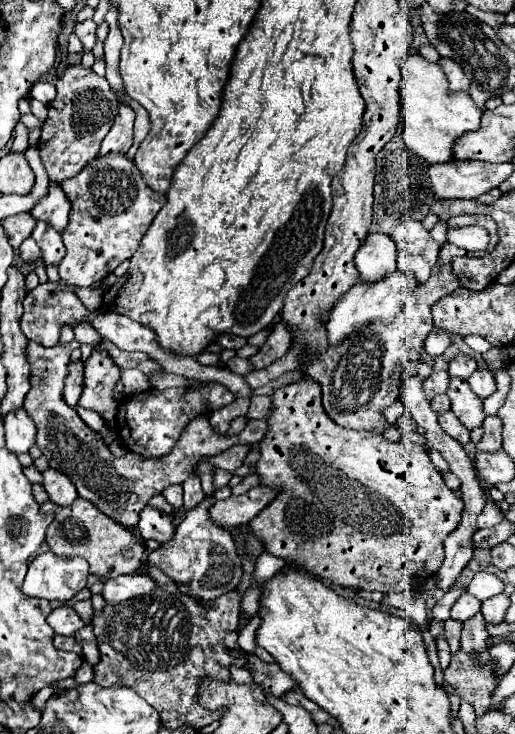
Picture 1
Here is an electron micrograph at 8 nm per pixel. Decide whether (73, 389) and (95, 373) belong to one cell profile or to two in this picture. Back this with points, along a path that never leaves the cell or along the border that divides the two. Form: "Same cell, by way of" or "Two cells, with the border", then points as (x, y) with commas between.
Two cells, with the border (79, 405), (80, 396), (83, 396), (84, 391), (84, 362)

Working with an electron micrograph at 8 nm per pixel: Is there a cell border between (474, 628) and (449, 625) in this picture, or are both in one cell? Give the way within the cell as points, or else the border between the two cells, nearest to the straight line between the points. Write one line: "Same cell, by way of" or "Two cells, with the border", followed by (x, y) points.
Two cells, with the border (461, 650), (460, 638), (463, 623)

